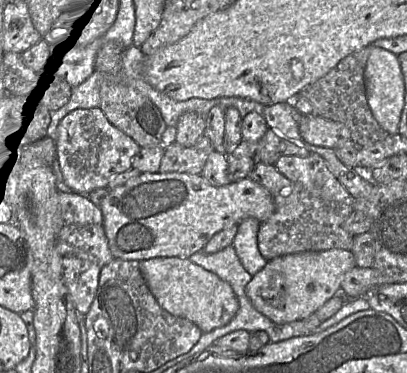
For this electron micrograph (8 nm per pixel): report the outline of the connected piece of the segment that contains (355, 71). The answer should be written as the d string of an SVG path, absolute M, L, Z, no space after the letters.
M373 46L347 56L324 77L305 87L299 94L299 97L305 98L313 106L311 115L346 125L350 129L352 142L359 148L372 146L389 136L374 118L366 97L365 68L371 47Z

